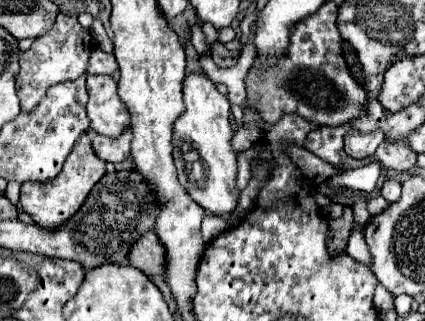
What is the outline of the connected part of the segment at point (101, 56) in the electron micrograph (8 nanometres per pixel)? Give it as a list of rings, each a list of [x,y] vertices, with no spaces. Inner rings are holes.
[[[94,50],[90,54],[88,74],[106,74],[106,76],[112,76],[116,70],[118,70],[118,64],[114,60],[114,54],[106,54],[102,50]]]

